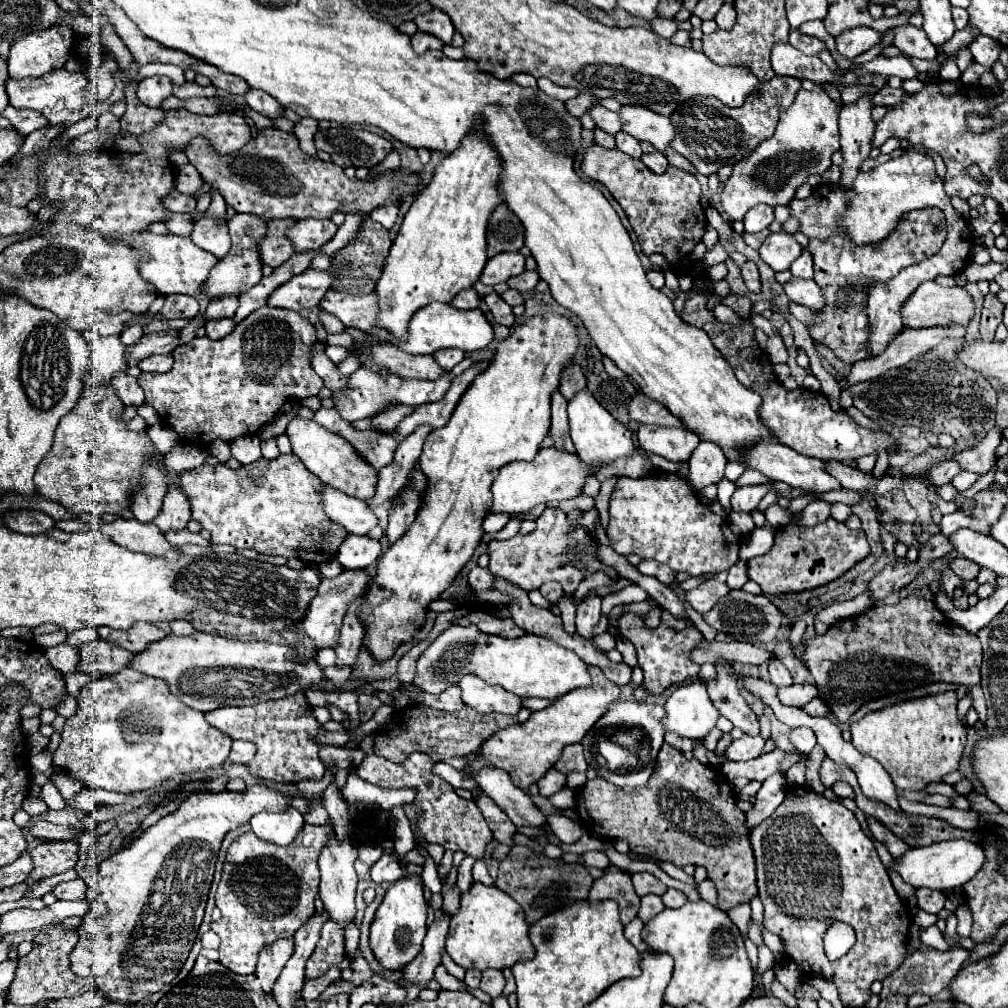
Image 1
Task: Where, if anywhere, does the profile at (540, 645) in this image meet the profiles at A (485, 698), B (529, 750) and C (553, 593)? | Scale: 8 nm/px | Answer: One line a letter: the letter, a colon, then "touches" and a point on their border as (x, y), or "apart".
A: touches (491, 684)
B: touches (580, 687)
C: apart

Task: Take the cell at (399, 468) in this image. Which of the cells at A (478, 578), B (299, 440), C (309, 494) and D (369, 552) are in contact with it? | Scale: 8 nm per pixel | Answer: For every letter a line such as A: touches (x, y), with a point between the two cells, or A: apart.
A: apart
B: touches (375, 487)
C: apart
D: apart

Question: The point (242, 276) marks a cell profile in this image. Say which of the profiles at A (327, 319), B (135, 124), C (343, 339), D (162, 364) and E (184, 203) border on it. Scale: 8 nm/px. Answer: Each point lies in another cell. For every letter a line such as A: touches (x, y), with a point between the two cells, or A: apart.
A: apart
B: apart
C: apart
D: apart
E: apart

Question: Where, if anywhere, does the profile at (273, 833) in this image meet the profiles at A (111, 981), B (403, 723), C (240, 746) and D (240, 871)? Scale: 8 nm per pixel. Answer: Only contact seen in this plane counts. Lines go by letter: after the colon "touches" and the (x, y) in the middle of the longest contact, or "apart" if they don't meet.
A: touches (268, 811)
B: apart
C: apart
D: touches (274, 842)

